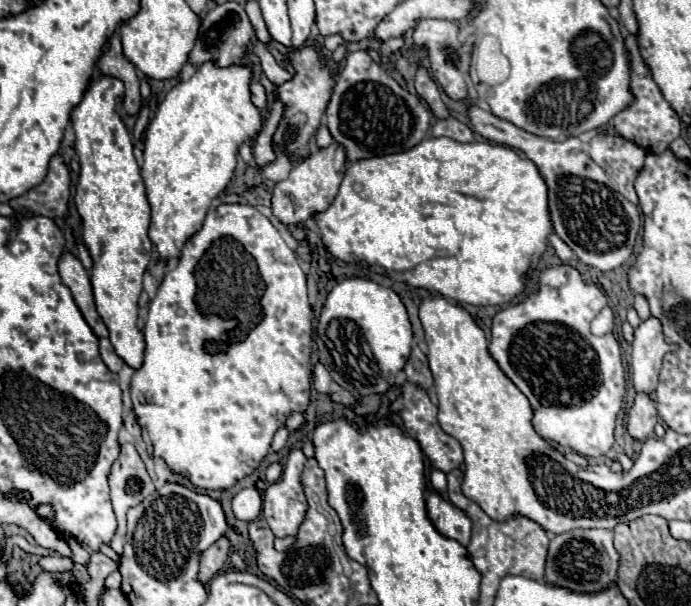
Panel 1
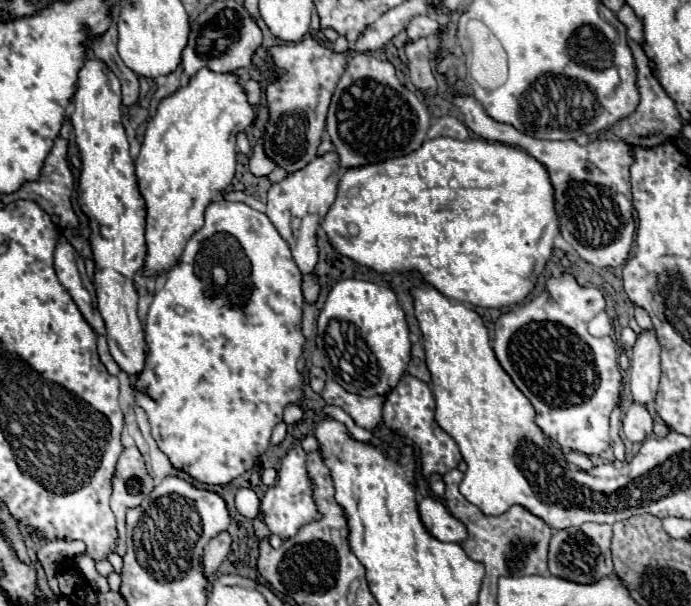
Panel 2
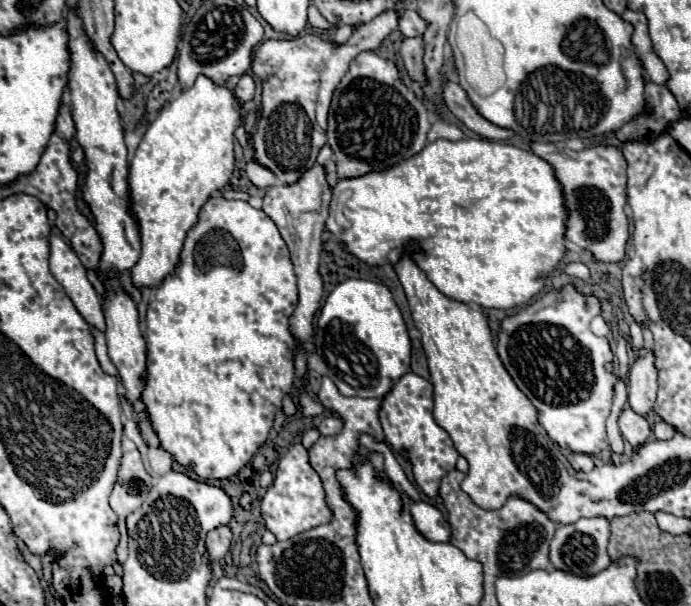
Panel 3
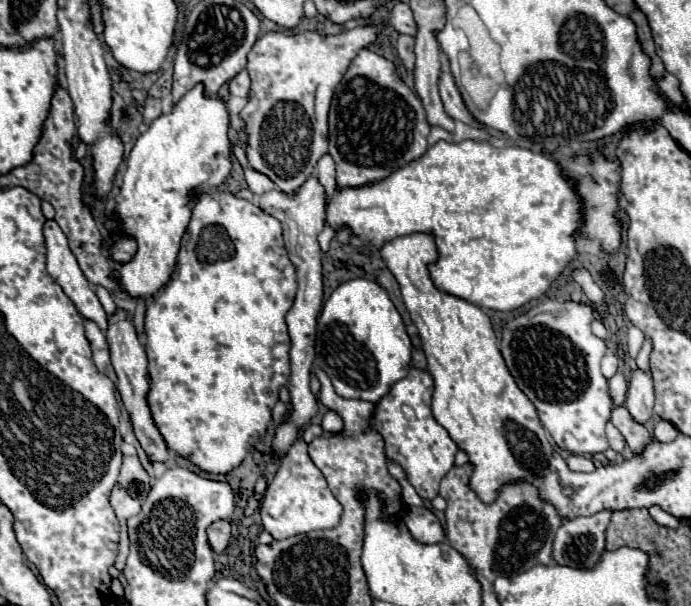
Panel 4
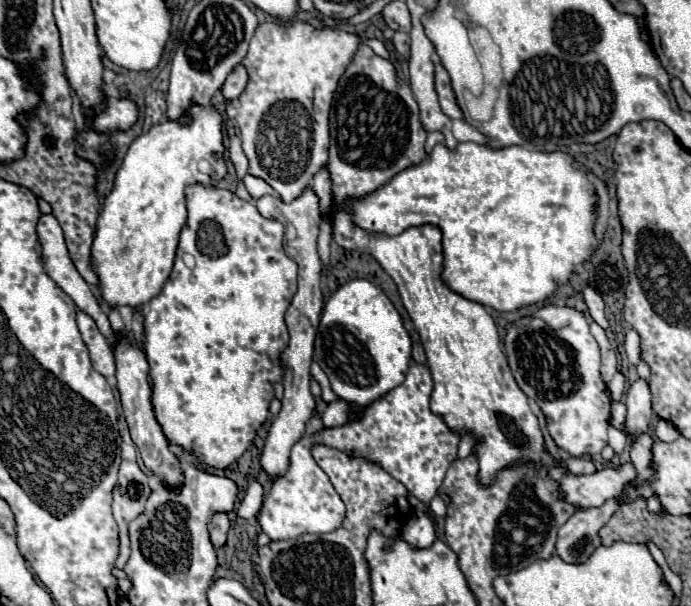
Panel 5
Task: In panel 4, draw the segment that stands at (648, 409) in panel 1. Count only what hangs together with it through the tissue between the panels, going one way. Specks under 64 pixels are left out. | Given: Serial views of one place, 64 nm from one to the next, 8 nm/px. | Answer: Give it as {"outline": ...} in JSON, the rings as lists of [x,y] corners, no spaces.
{"outline":[[[616,406],[612,408],[612,424],[622,432],[622,436],[626,438],[628,448],[632,450],[632,454],[642,454],[642,450],[648,446],[648,442],[652,440],[648,430],[642,424],[636,424],[632,420],[632,416],[628,416],[628,410],[624,406]]]}

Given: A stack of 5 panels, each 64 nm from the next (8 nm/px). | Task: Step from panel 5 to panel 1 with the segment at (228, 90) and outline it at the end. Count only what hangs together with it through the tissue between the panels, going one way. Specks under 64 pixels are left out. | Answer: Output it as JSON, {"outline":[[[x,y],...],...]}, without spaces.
{"outline":[[[252,82],[252,84],[250,84],[250,92],[252,92],[252,102],[254,102],[254,106],[256,106],[258,110],[264,110],[264,108],[266,108],[266,92],[264,92],[262,84]]]}

